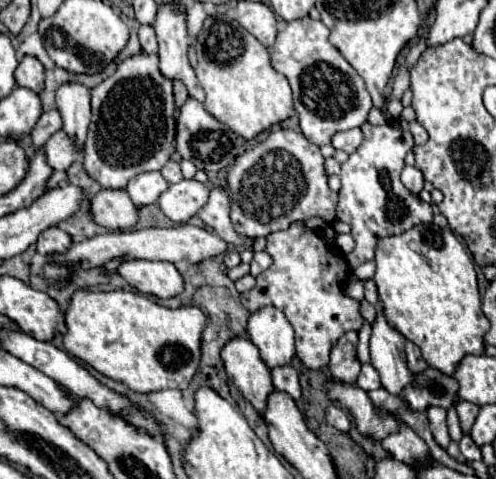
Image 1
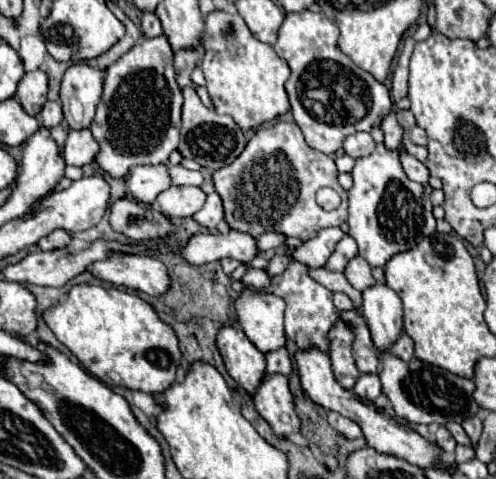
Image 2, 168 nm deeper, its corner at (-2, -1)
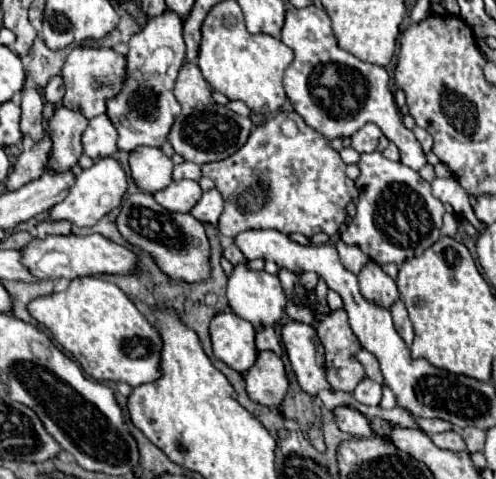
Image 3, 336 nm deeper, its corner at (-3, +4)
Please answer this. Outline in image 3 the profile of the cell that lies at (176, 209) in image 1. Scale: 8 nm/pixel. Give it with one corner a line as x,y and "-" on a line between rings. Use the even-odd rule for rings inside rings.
183,179
183,181
171,181
165,189
157,191
155,201
159,205
163,205
167,211
189,213
201,195
203,195
203,191
197,181

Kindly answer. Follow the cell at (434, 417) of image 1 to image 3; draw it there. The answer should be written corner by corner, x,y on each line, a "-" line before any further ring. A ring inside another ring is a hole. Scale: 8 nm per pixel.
445,431
445,433
437,433
437,435
431,435
433,443
441,449
449,449
449,451
465,451
465,441
463,437
457,433
457,431

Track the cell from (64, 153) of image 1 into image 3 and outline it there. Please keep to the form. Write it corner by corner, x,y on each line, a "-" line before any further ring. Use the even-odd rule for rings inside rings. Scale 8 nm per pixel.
107,115
93,117
81,137
83,153
89,155
91,159
113,155
117,151
115,141
117,141
117,131

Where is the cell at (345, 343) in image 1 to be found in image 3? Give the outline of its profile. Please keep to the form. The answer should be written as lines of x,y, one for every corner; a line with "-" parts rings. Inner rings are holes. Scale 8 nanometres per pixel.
339,309
333,315
327,315
325,321
321,321
315,329
325,347
329,385
333,391
353,391
365,373
355,357
361,345
349,327
347,313

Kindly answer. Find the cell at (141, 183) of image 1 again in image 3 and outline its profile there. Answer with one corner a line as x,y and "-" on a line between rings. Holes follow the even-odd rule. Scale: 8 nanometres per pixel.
139,147
129,153
129,167
135,185
141,191
157,193
171,183
173,161
155,147

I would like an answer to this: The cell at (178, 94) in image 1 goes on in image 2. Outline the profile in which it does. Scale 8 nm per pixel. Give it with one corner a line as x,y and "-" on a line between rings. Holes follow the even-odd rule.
196,46
194,50
176,50
174,52
174,68
178,72
178,84
180,88
186,88
192,84
190,80
190,74
192,74
192,68
194,64
200,64
202,60
202,46

